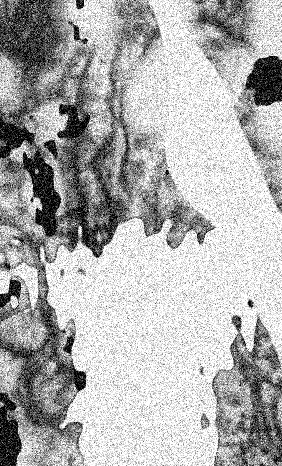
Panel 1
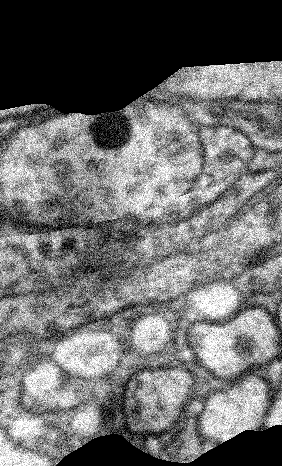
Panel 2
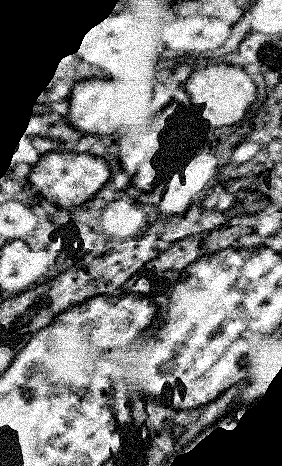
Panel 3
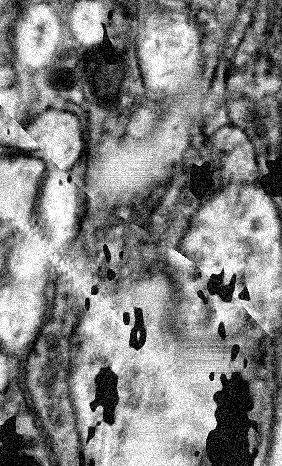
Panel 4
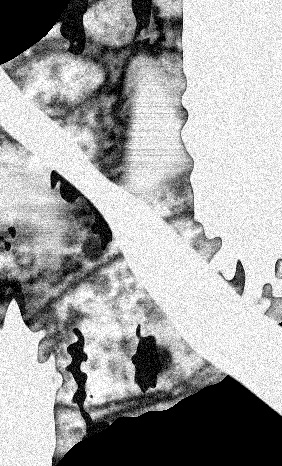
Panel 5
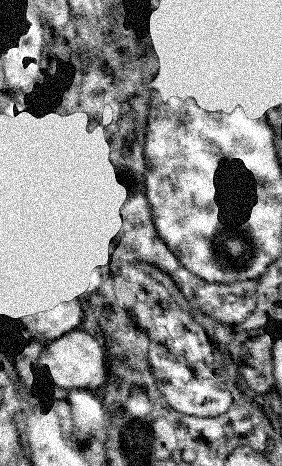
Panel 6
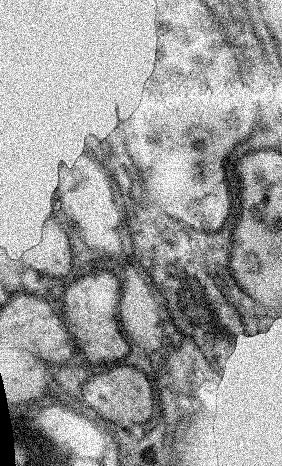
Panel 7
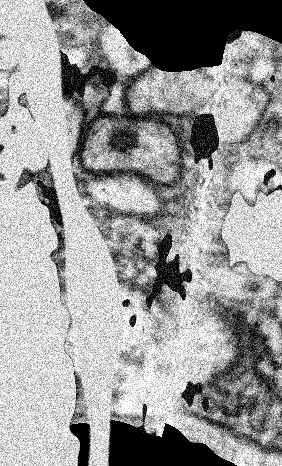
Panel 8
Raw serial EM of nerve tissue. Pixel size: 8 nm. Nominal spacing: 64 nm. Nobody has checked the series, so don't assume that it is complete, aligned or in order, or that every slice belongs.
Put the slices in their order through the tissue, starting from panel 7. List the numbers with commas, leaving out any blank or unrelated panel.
7, 4, 3, 8, 2, 1, 5, 6

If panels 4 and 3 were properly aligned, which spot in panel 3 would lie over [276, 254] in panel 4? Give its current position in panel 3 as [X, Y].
[257, 337]

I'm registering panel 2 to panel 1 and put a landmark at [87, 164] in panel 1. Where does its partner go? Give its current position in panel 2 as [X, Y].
[58, 320]

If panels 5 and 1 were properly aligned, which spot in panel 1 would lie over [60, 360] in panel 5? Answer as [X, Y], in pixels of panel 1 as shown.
[278, 152]

